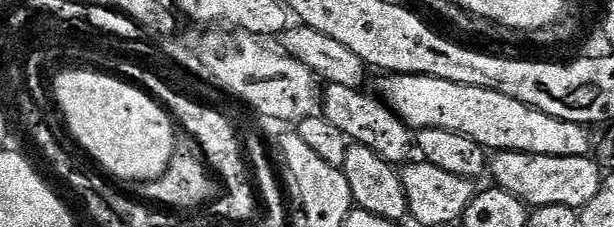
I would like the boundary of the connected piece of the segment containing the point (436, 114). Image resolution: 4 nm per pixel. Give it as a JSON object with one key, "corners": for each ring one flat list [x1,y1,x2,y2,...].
{"corners":[[385,73,377,80,376,90,375,93,380,102,401,118,413,131,445,130,446,132,456,132,474,140,488,152,513,150,523,154,541,154,542,156,588,156,594,150,594,138,592,142,592,134,588,131,591,129,587,125,546,116,546,112,538,112,510,96,502,96,502,92,490,92,490,88,474,88,466,84,454,84,450,80,438,80,425,74]]}

